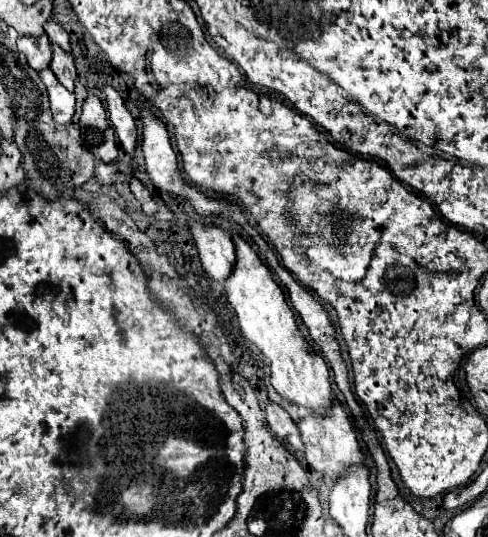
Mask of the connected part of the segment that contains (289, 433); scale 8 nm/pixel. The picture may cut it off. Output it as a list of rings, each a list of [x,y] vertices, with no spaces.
[[[268,403],[266,405],[266,423],[268,423],[270,431],[278,439],[286,441],[294,451],[304,451],[298,427],[294,425],[294,421],[290,419],[290,415],[280,405],[276,405],[276,403]]]

